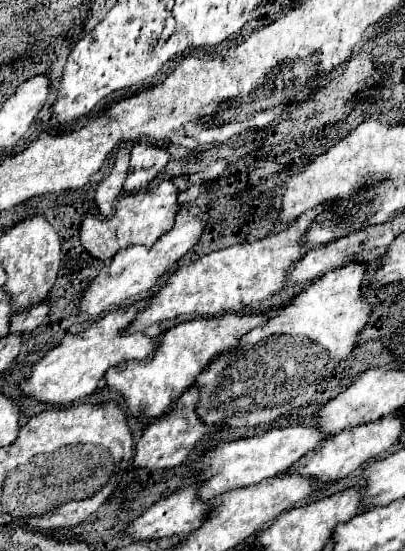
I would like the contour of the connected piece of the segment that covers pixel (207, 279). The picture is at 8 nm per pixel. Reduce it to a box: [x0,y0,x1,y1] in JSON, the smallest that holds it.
[129,212,311,332]

